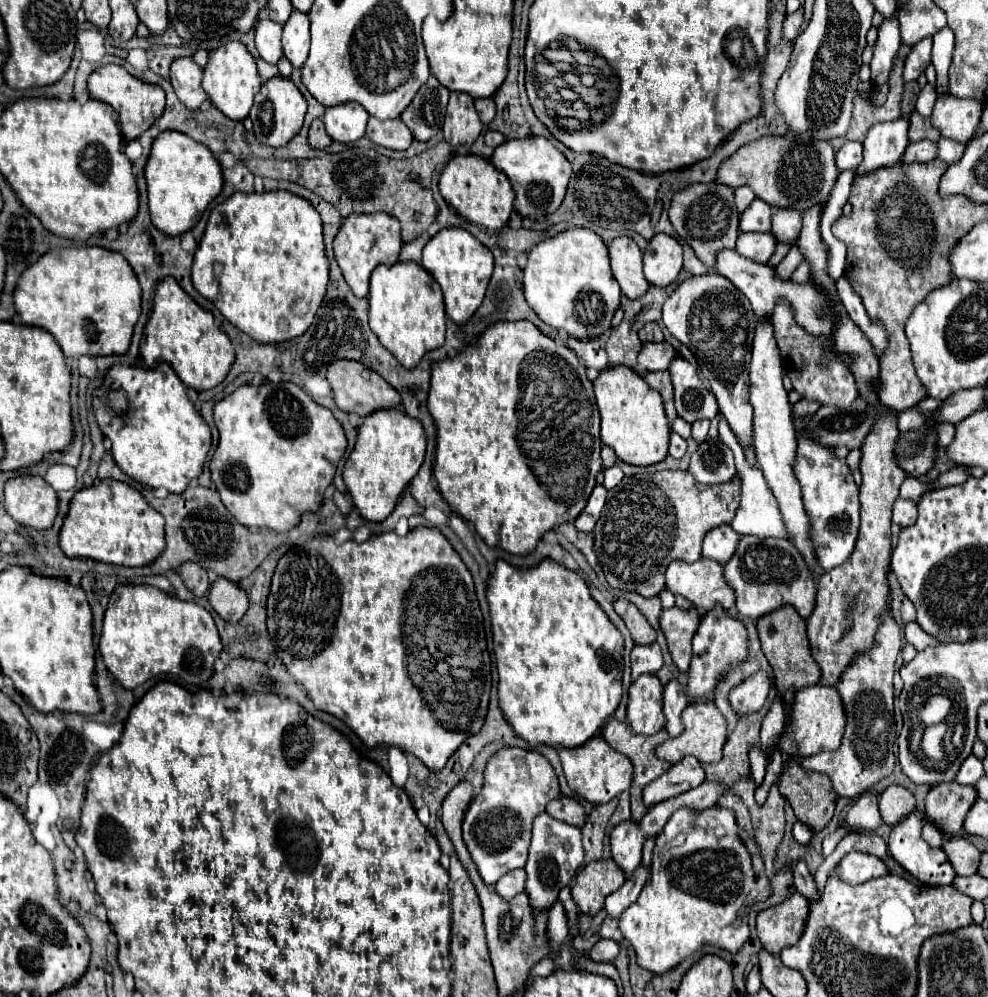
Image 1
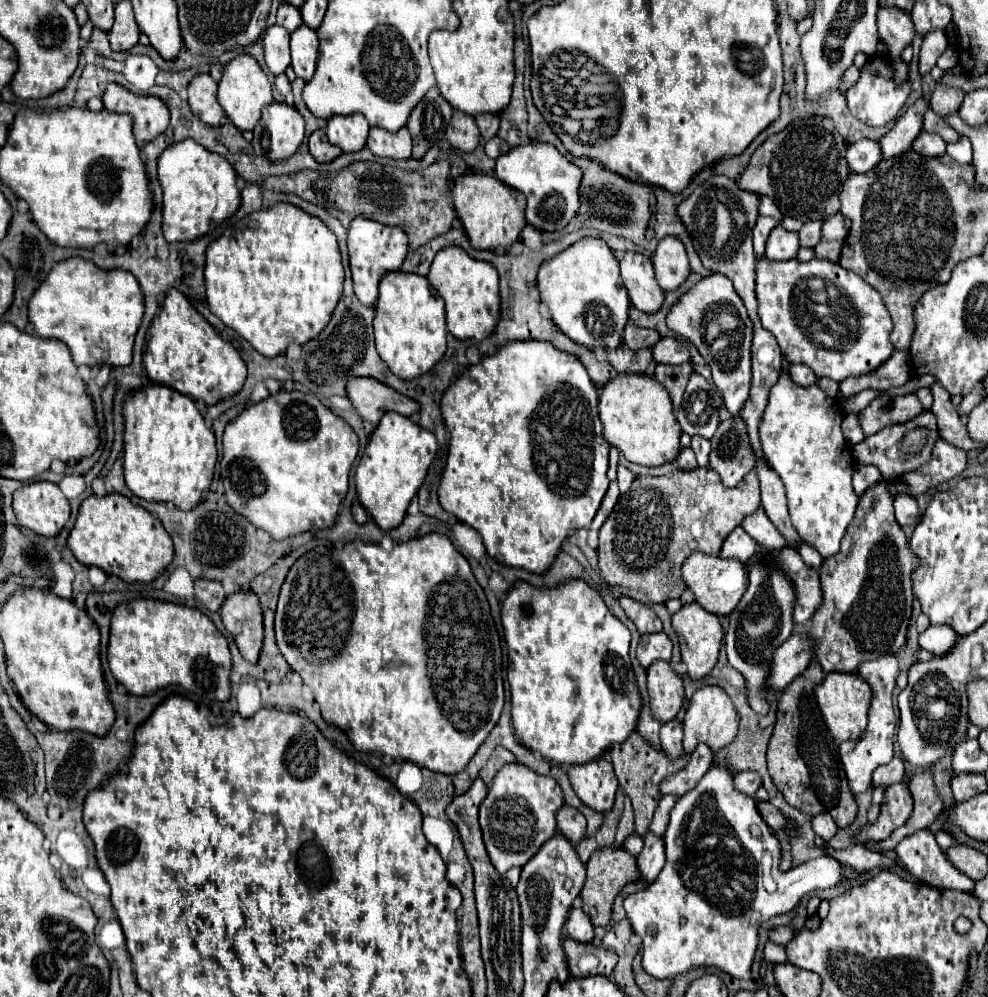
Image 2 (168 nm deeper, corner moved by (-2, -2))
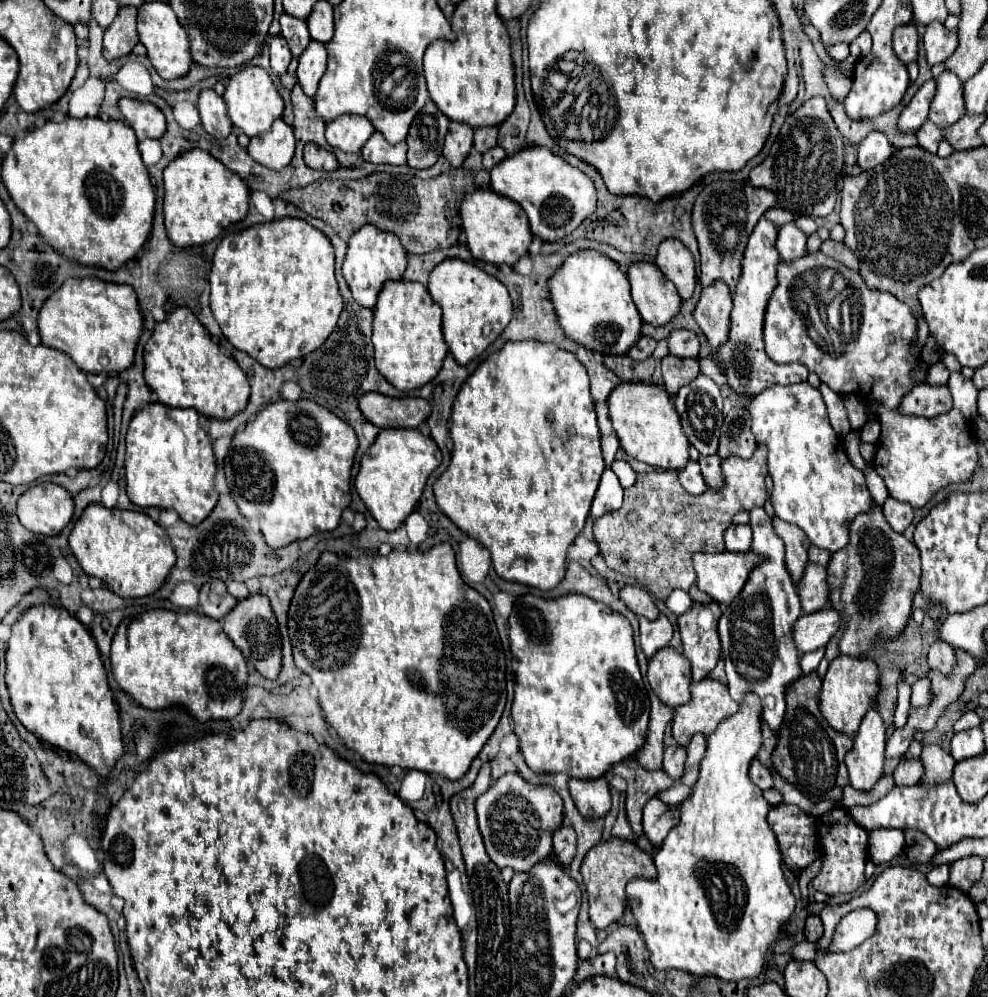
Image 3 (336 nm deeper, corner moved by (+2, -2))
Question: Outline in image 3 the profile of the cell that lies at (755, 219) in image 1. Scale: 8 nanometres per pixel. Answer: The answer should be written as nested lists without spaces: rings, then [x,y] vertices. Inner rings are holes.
[[[760,218],[754,232],[750,234],[746,250],[744,250],[744,274],[740,278],[740,288],[736,288],[736,292],[732,292],[732,296],[734,296],[732,298],[734,300],[732,332],[730,332],[728,344],[724,344],[724,348],[720,348],[720,360],[724,360],[724,364],[728,364],[728,372],[726,372],[728,384],[740,396],[744,396],[744,394],[756,396],[770,384],[804,382],[808,376],[808,368],[804,368],[800,364],[780,366],[780,364],[772,362],[764,352],[764,340],[762,340],[764,308],[766,308],[768,296],[772,294],[772,290],[776,286],[776,264],[780,262],[780,256],[774,248],[776,232],[778,232],[778,228],[770,220]]]

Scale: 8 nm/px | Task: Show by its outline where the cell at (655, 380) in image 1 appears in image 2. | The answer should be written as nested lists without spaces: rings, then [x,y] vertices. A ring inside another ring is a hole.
[[[686,362],[686,364],[680,364],[680,366],[668,366],[668,364],[658,364],[656,366],[656,374],[654,378],[658,382],[662,382],[672,398],[672,404],[674,408],[680,406],[680,400],[682,400],[682,394],[684,394],[684,388],[688,384],[688,376],[694,372],[692,364]]]

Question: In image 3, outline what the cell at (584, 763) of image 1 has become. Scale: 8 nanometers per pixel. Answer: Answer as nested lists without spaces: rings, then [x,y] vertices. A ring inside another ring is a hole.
[[[606,776],[594,780],[570,778],[570,794],[578,812],[588,820],[598,820],[610,810],[610,786]]]

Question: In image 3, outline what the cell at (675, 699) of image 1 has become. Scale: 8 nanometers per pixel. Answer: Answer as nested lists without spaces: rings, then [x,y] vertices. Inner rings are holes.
[[[666,746],[664,748],[662,768],[668,772],[668,776],[678,780],[684,772],[684,762],[686,762],[686,748],[682,748],[682,746]]]

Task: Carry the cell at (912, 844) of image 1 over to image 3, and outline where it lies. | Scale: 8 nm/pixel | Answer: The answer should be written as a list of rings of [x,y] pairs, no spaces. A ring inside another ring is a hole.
[[[872,830],[870,832],[870,860],[874,864],[890,862],[904,850],[904,832],[896,830]]]

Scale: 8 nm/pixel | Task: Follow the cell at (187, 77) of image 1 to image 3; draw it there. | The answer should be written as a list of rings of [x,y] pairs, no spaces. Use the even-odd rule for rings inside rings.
[[[206,88],[200,92],[198,112],[200,112],[200,124],[204,126],[204,130],[216,136],[218,140],[226,138],[232,132],[232,122],[228,120],[224,98],[218,96],[212,88]]]

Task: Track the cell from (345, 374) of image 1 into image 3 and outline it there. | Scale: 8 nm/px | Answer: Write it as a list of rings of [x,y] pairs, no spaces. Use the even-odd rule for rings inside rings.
[[[380,392],[362,394],[358,408],[378,428],[418,428],[430,414],[424,398],[388,398]]]

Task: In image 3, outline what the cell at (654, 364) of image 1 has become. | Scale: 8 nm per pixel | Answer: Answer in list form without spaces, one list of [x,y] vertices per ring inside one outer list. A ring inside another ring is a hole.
[[[674,330],[668,336],[668,354],[678,358],[696,358],[698,356],[698,338],[690,330]]]

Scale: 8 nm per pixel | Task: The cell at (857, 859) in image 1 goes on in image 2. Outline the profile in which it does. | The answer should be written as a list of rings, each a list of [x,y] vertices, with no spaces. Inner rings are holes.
[[[712,764],[696,788],[676,800],[664,834],[666,864],[662,872],[646,888],[624,900],[632,928],[642,936],[642,966],[650,976],[674,978],[698,966],[714,966],[734,978],[748,980],[758,948],[760,924],[768,922],[772,916],[790,912],[802,896],[814,890],[832,888],[840,880],[842,864],[836,858],[820,856],[792,868],[792,872],[780,872],[778,892],[768,894],[762,886],[762,856],[768,852],[776,862],[780,862],[780,842],[768,824],[764,824],[756,804],[756,798],[734,788],[734,772],[728,764]]]

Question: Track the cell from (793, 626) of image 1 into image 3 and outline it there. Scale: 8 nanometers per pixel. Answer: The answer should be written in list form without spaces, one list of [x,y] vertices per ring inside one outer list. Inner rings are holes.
[[[816,672],[802,674],[786,690],[786,714],[776,734],[776,748],[772,752],[772,766],[792,786],[796,786],[812,804],[832,800],[840,806],[842,790],[848,784],[844,768],[844,754],[852,746],[852,738],[828,726],[818,710],[818,692],[822,680]]]

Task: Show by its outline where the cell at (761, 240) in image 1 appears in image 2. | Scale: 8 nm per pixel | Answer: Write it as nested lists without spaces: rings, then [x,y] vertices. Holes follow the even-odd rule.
[[[776,226],[766,244],[766,258],[770,260],[790,260],[796,258],[800,240],[796,232],[790,232],[782,226]]]

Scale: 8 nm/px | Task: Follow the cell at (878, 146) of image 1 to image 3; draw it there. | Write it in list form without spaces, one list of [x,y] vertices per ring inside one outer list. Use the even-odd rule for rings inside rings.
[[[934,78],[928,80],[910,100],[910,104],[902,110],[900,120],[898,120],[898,128],[902,132],[916,132],[928,118],[928,110],[930,110],[930,102],[934,98],[936,92],[936,82]]]

